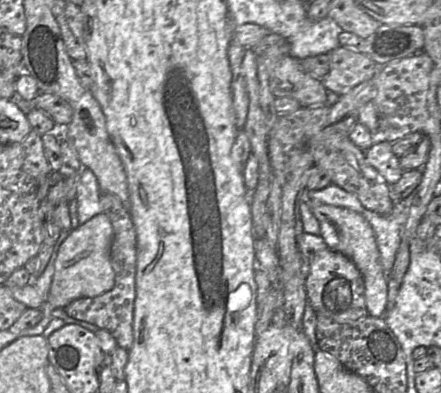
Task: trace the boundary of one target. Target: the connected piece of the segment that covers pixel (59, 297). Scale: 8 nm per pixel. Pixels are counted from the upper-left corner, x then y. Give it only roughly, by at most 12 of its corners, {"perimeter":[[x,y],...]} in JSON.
{"perimeter":[[105,213],[58,251],[44,316],[114,287]]}

